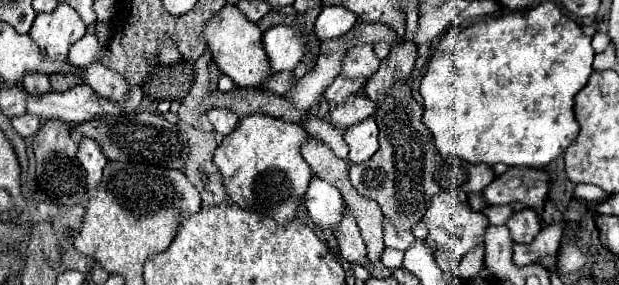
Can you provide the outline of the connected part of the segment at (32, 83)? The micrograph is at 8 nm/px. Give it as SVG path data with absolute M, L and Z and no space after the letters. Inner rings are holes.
M28 72L28 74L24 74L22 86L24 86L30 94L46 94L46 92L52 90L48 76L46 76L46 74L40 74L40 72Z

